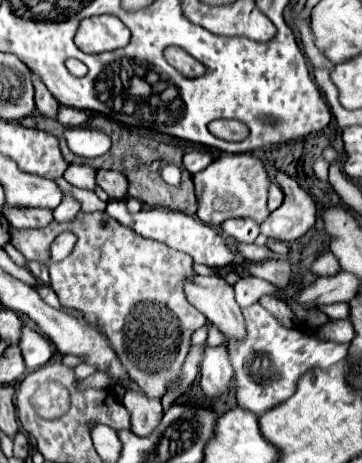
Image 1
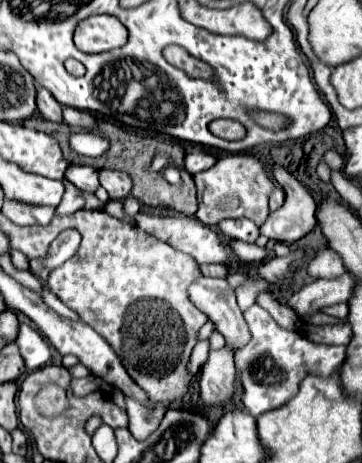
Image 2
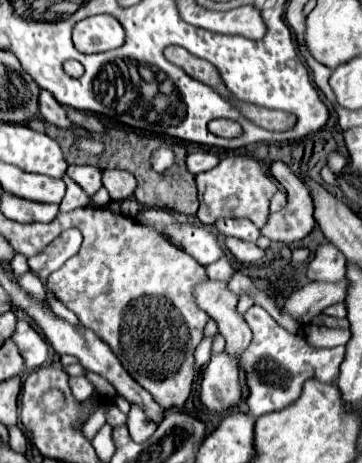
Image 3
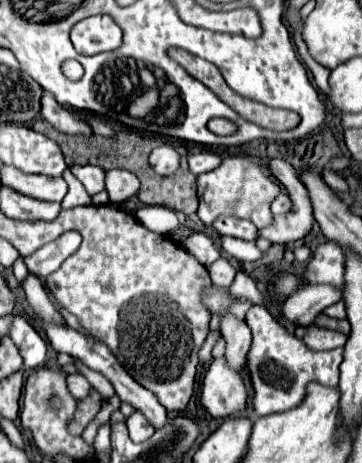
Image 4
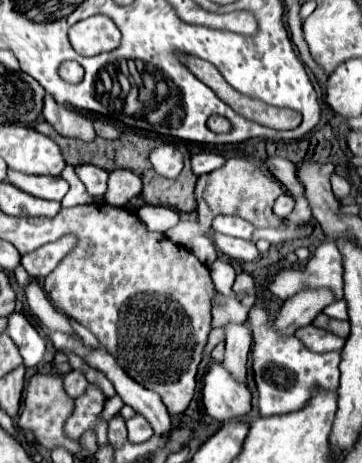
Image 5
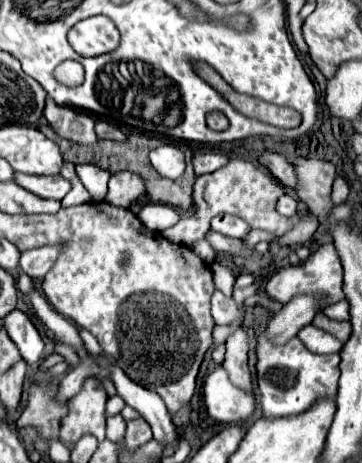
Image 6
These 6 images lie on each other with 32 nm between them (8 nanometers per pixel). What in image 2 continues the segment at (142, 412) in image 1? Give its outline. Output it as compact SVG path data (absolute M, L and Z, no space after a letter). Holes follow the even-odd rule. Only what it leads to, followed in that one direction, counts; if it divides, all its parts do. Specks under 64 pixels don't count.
M126 398L128 402L128 426L130 432L136 440L144 440L148 438L160 424L164 408L160 408L160 404L156 404L156 410L150 410L146 404L140 404L138 400Z

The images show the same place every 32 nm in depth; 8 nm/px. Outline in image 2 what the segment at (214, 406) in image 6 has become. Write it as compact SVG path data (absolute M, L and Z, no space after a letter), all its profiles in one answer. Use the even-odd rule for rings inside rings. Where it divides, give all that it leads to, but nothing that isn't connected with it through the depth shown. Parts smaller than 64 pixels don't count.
M226 348L214 352L206 364L202 366L200 374L200 396L208 406L222 406L236 396L236 366L234 356Z

